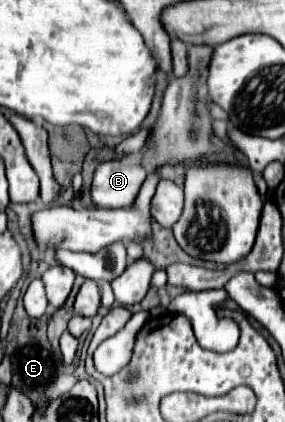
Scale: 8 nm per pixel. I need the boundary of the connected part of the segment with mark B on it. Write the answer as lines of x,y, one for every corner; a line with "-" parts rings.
111,159
103,161
93,177
91,199
95,207
131,207
139,187
143,185
147,171
139,167
139,163
131,163
127,159

